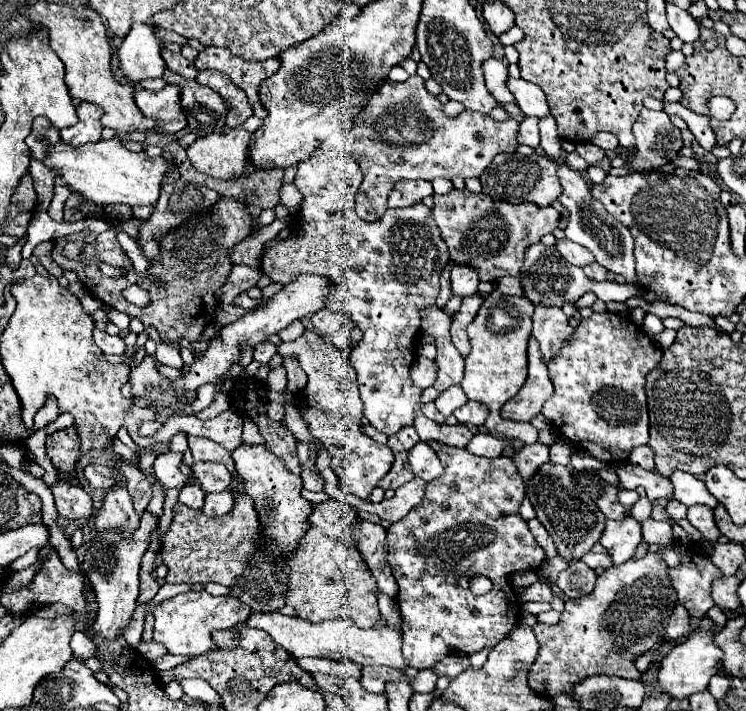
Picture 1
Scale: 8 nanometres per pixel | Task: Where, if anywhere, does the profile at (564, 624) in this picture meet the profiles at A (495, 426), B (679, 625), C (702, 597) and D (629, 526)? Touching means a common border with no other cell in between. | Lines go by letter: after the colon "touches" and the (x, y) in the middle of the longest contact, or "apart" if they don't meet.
A: apart
B: touches (668, 618)
C: touches (672, 585)
D: touches (623, 563)

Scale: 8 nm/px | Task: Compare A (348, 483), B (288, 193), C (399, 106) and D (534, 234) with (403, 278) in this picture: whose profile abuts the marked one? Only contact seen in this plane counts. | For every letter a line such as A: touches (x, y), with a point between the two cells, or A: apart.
A: touches (357, 383)
B: touches (301, 198)
C: touches (375, 219)
D: touches (440, 236)

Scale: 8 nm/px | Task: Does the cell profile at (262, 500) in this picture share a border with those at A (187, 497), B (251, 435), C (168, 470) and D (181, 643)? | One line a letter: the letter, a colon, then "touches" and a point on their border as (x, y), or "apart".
A: apart
B: touches (252, 444)
C: apart
D: touches (242, 601)

